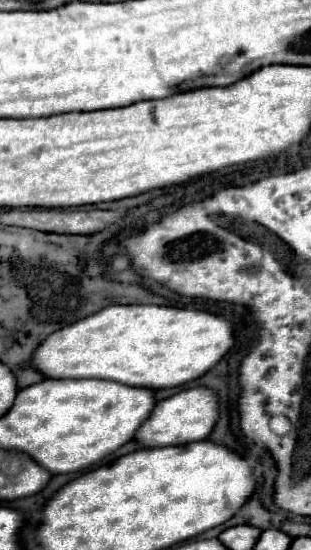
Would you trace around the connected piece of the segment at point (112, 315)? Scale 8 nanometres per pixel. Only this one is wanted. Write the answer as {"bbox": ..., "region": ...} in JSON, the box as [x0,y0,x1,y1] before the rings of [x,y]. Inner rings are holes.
{"bbox":[34,305,234,389],"region":[[[112,305],[46,337],[34,353],[34,367],[44,371],[50,379],[94,377],[126,383],[130,387],[170,389],[186,385],[208,373],[232,349],[232,345],[234,327],[222,315],[168,305]]]}

